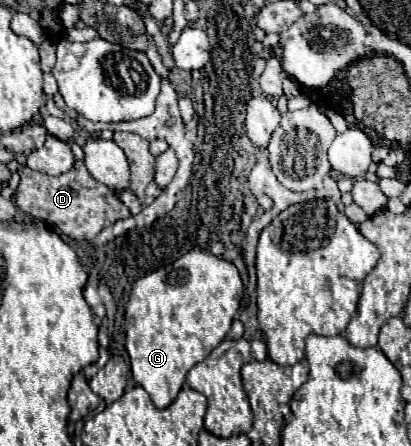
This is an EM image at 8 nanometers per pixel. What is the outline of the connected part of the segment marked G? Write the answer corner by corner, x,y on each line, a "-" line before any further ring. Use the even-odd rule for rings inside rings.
196,249
176,259
172,265
168,265
168,269
162,267
154,273
148,273
132,285
130,301
126,305
126,315
124,315
126,351
130,355
134,381
146,389
146,393
150,395
152,403
158,409
168,407
176,399
188,371
196,363
206,359
210,351
224,341
226,333
230,331
232,319
240,309
242,295
244,295
244,285
236,265
212,255
210,251
196,251

